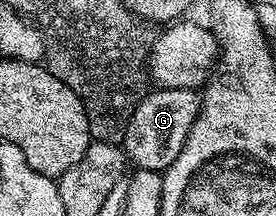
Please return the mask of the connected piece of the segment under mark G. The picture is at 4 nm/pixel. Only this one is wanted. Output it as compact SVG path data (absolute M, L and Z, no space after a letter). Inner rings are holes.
M159 88L148 91L140 104L133 110L127 129L121 137L121 147L136 169L164 173L167 167L181 154L189 130L199 117L201 96L193 88Z

